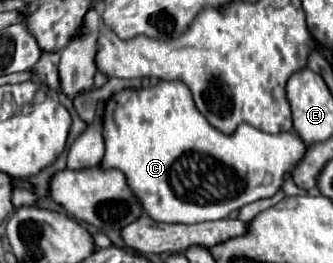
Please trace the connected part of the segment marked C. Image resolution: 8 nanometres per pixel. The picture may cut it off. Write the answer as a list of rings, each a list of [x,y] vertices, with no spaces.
[[[158,80],[156,84],[148,86],[148,88],[138,88],[138,90],[122,90],[118,94],[114,94],[108,102],[106,102],[106,110],[104,110],[104,146],[106,146],[106,152],[104,152],[104,158],[100,162],[100,168],[102,170],[110,170],[110,168],[116,168],[116,170],[122,170],[126,174],[126,182],[130,186],[130,190],[134,190],[134,196],[138,198],[138,202],[142,202],[142,210],[156,222],[178,222],[178,224],[196,224],[196,222],[206,222],[206,220],[222,220],[222,218],[228,218],[230,212],[234,210],[240,210],[242,206],[250,204],[250,202],[256,202],[260,198],[270,198],[276,194],[278,188],[282,188],[282,176],[286,172],[292,172],[294,166],[298,164],[298,160],[304,156],[306,152],[306,142],[294,134],[294,132],[280,132],[280,134],[266,134],[250,124],[242,124],[238,126],[238,130],[234,130],[234,134],[222,134],[220,130],[216,130],[214,126],[210,126],[210,122],[198,112],[198,108],[194,106],[194,100],[192,100],[192,94],[188,90],[186,84],[182,82],[164,82],[164,80]]]

